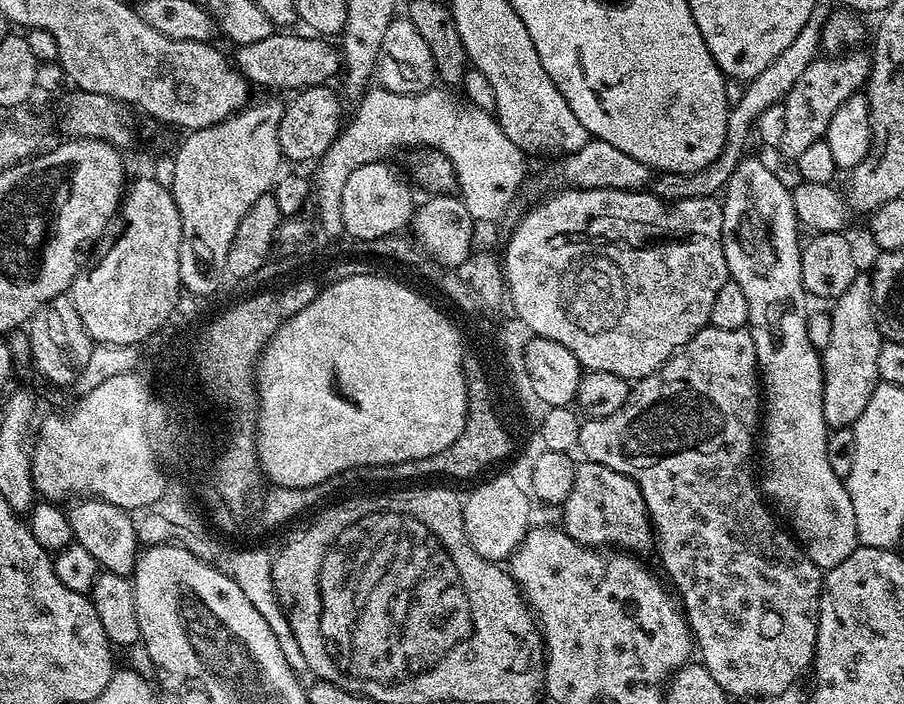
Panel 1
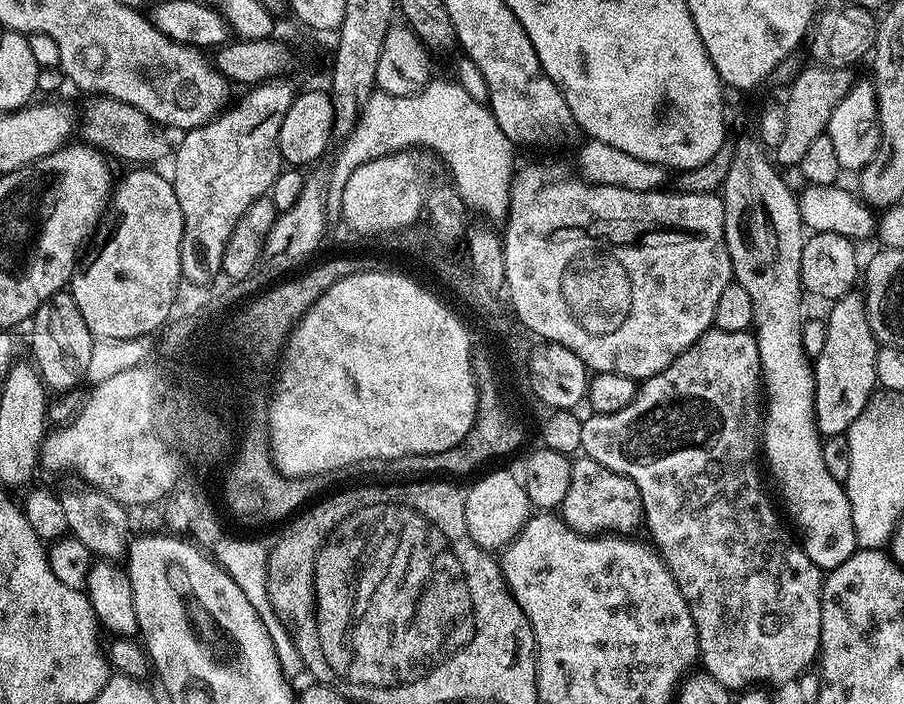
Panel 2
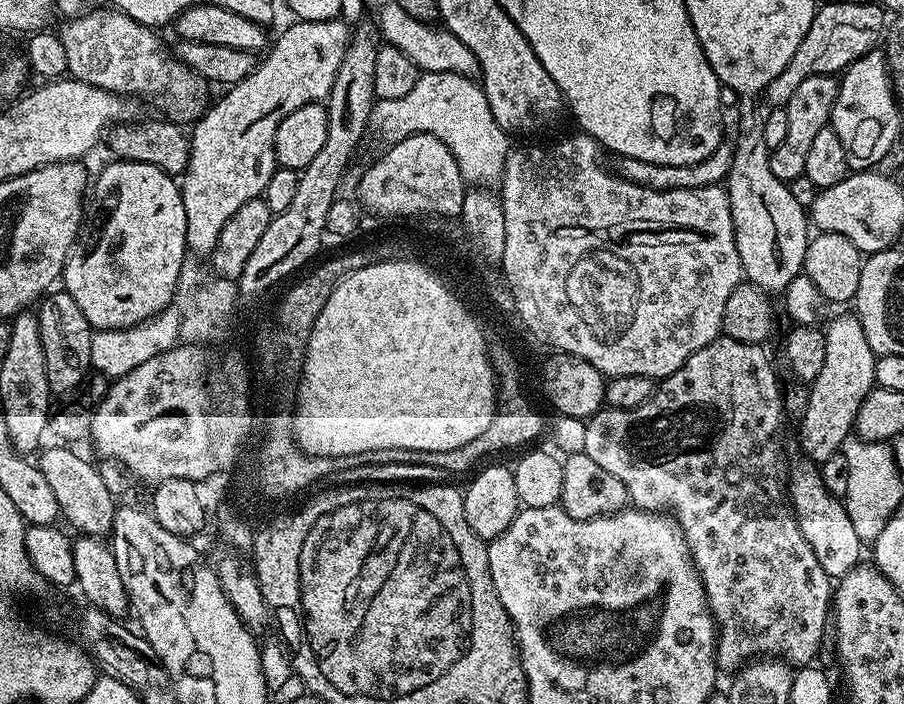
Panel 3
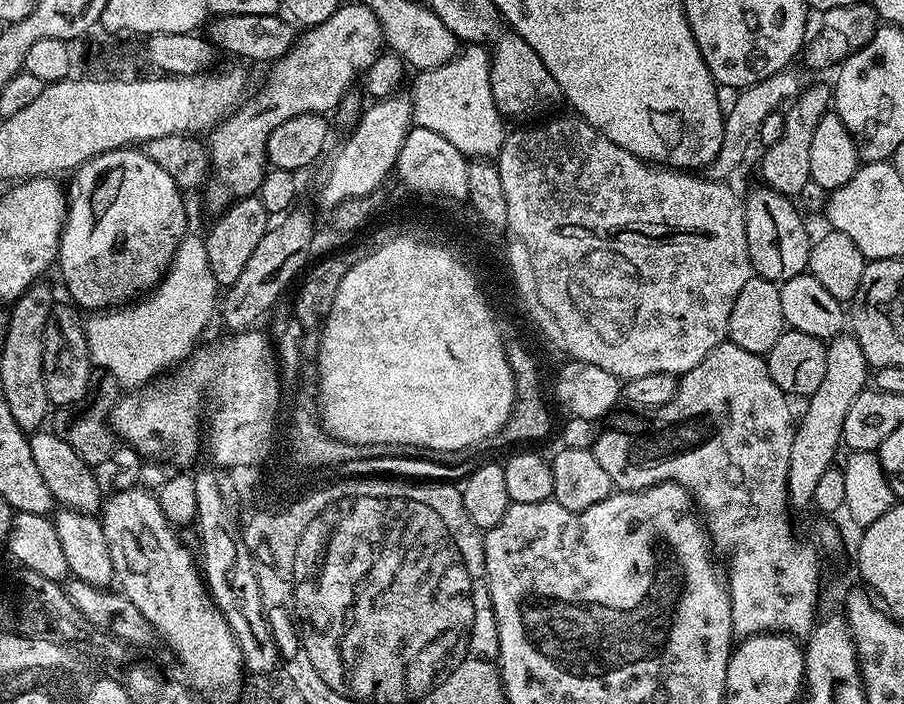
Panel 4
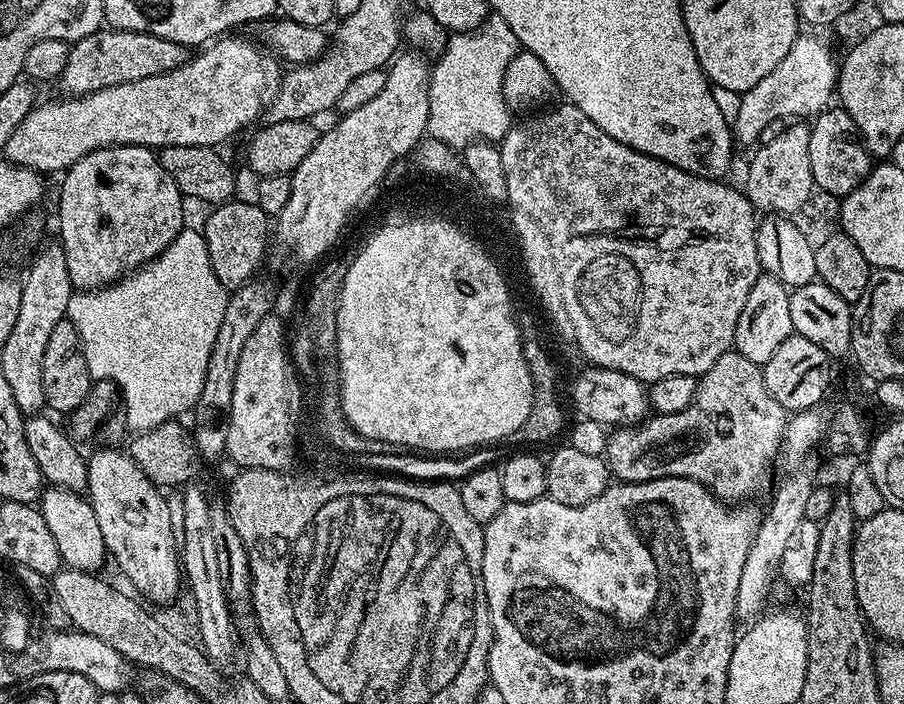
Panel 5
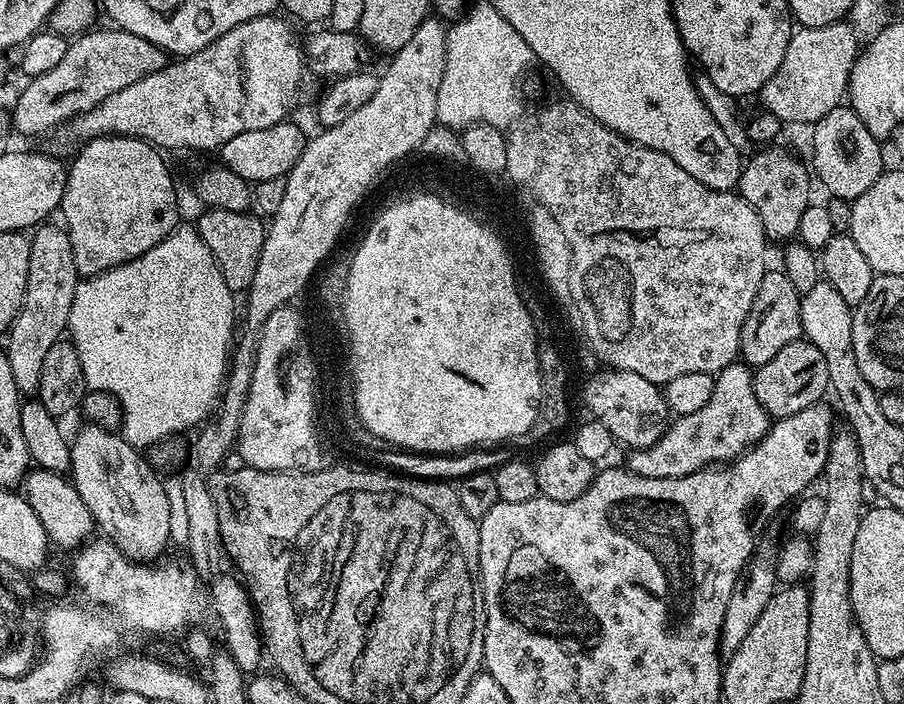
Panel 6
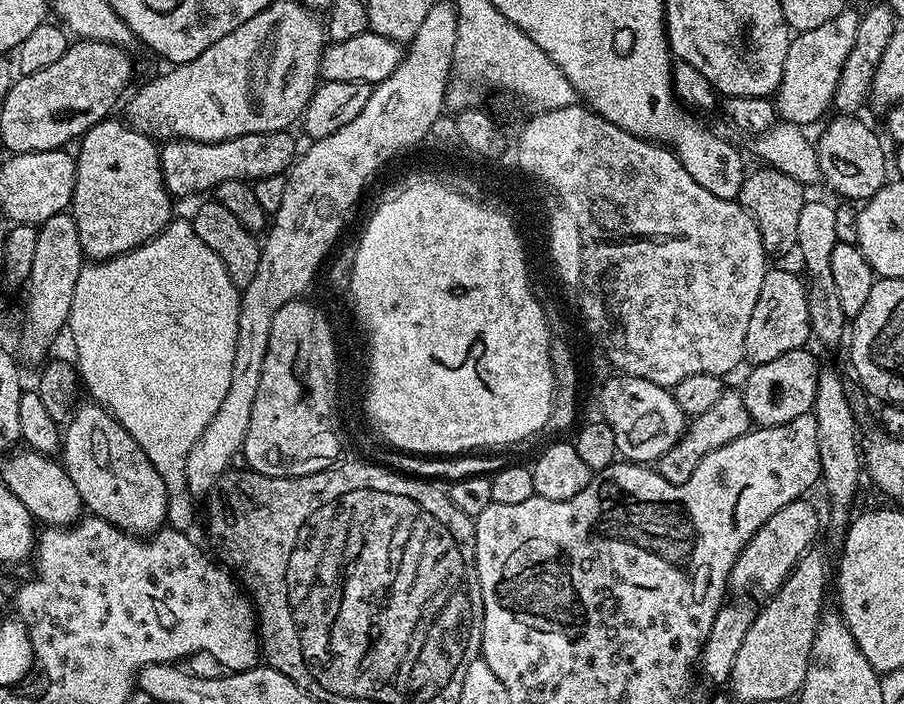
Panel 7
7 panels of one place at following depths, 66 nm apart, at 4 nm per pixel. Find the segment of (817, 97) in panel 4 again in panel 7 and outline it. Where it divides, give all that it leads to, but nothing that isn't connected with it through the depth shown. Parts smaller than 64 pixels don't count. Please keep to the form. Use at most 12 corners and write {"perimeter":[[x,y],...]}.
{"perimeter":[[776,168],[749,171],[738,203],[769,257],[793,251],[805,185]]}

